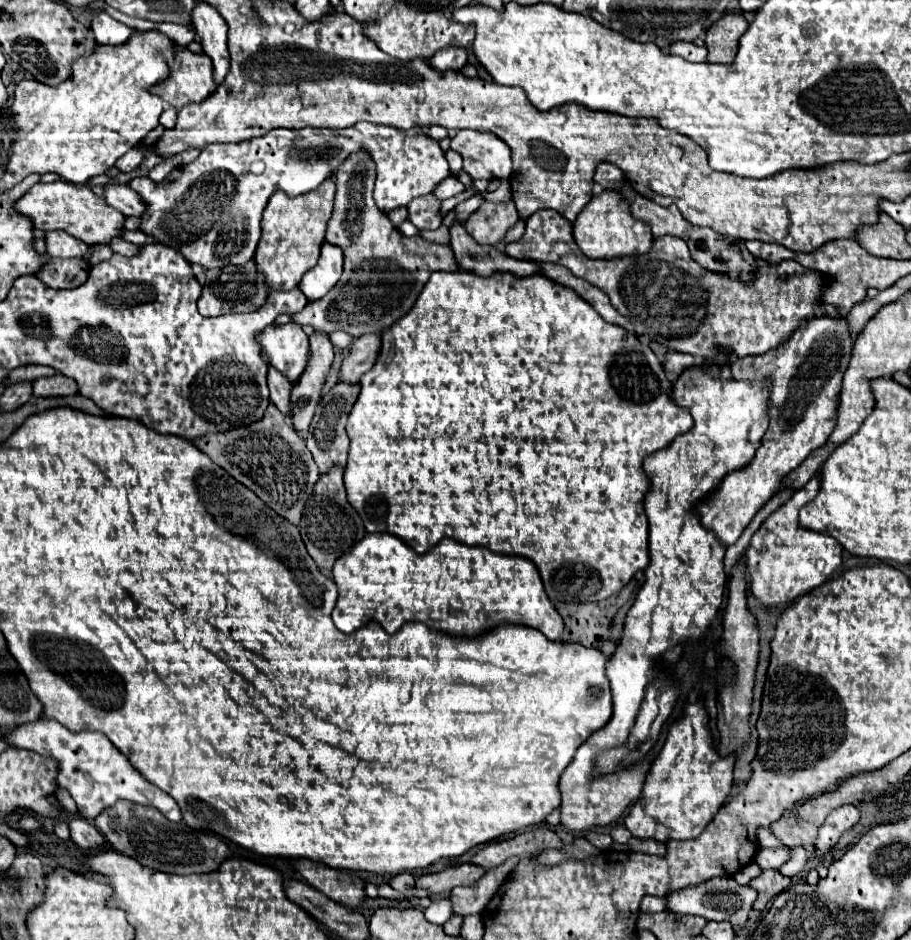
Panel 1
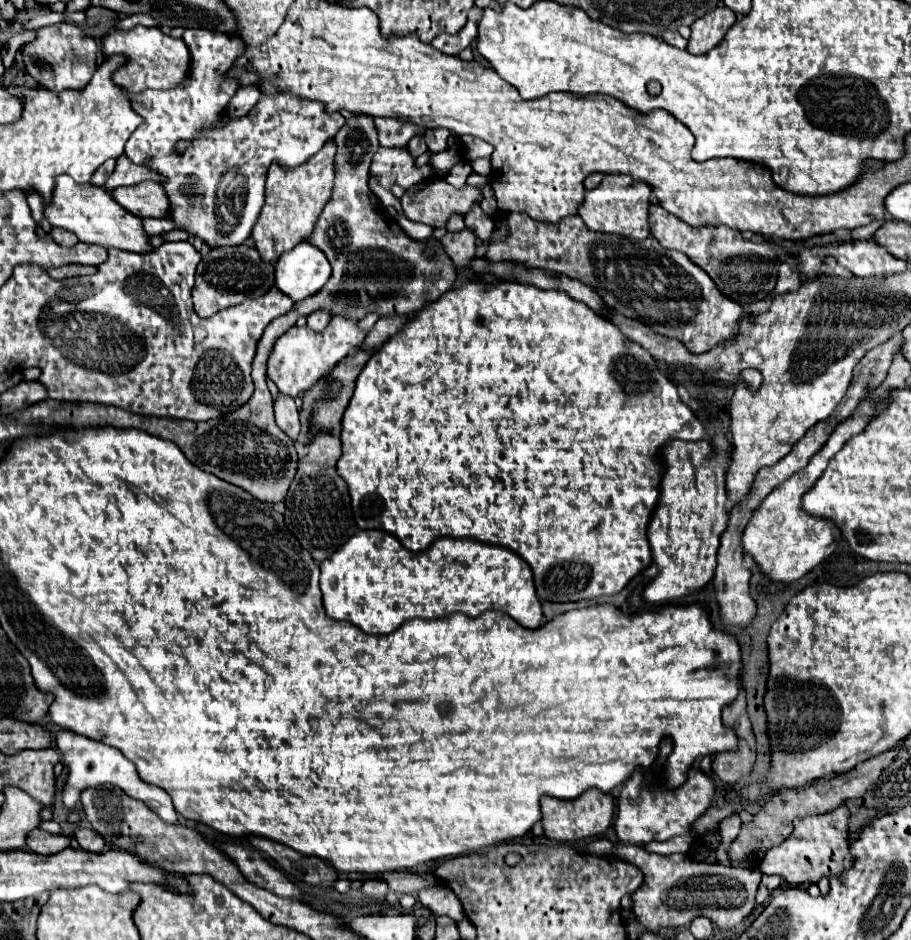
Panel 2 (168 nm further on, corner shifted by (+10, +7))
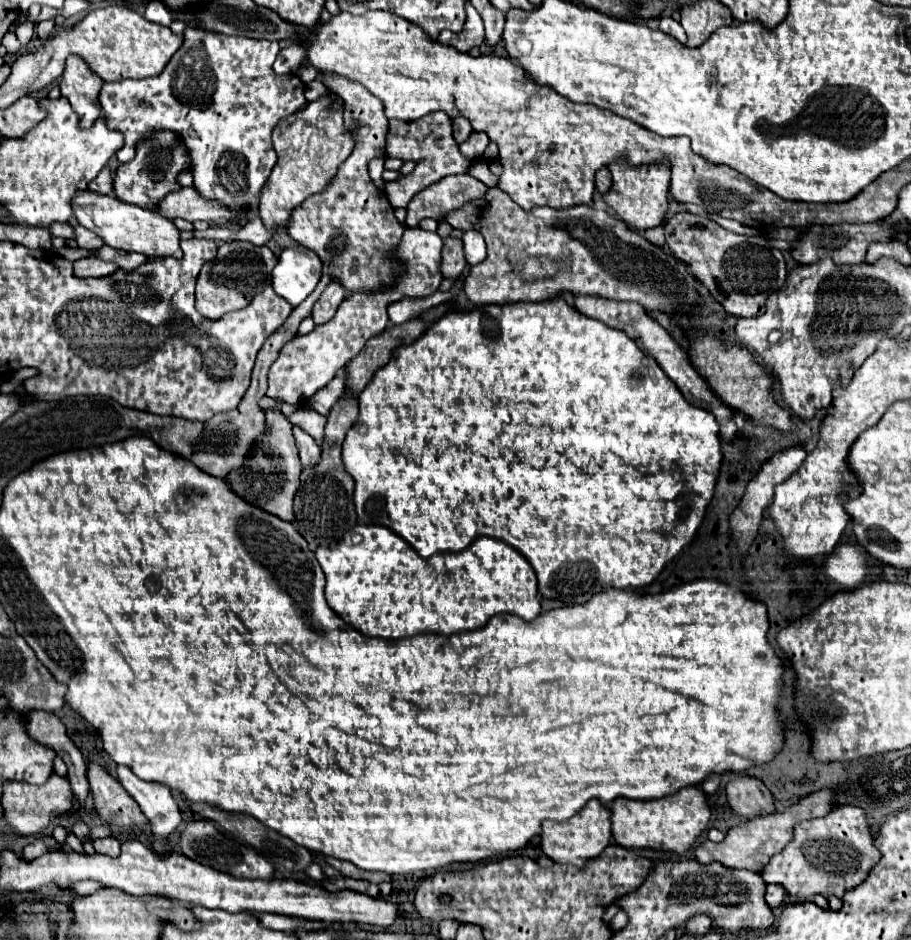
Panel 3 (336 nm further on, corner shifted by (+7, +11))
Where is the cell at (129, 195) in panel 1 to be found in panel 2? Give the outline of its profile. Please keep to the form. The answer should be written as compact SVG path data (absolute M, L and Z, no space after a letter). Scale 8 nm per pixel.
M141 182L135 186L123 186L113 190L113 196L123 208L135 212L141 218L167 218L169 216L169 198L161 184Z

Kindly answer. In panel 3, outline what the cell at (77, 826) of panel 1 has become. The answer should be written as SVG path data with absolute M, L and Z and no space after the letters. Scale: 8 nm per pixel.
M112 836L94 838L92 844L94 844L94 850L100 852L100 854L108 854L108 856L118 856L120 854L120 842Z

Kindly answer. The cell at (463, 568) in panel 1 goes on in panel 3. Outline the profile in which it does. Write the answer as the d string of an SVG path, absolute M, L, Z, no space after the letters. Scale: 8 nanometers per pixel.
M356 526L340 542L320 546L316 558L326 574L326 602L352 628L366 636L406 638L420 632L454 634L474 630L486 624L494 614L514 614L524 620L534 620L540 614L538 580L530 562L508 544L494 538L478 538L466 552L438 554L422 560L406 540L384 526Z

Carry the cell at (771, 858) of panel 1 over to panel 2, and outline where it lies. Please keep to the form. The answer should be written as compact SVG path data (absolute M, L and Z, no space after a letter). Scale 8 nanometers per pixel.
M841 804L835 812L807 816L793 820L793 834L779 846L771 848L763 858L759 870L763 874L781 876L791 888L807 888L819 884L821 878L839 878L847 868L853 866L855 858L849 852L849 808Z

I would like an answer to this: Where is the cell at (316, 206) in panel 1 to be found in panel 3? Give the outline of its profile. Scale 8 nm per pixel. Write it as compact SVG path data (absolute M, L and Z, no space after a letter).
M328 96L308 102L300 112L282 118L272 132L278 162L260 194L258 206L258 214L268 230L286 228L298 204L302 204L306 198L314 194L324 192L328 184L334 180L338 166L350 156L354 148L352 138L346 134L342 126L342 110L328 112L330 102L332 98Z

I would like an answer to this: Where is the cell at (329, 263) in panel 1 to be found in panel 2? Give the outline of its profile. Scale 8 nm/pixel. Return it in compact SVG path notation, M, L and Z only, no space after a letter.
M299 242L275 264L275 286L293 302L301 302L329 280L331 266L319 248Z

